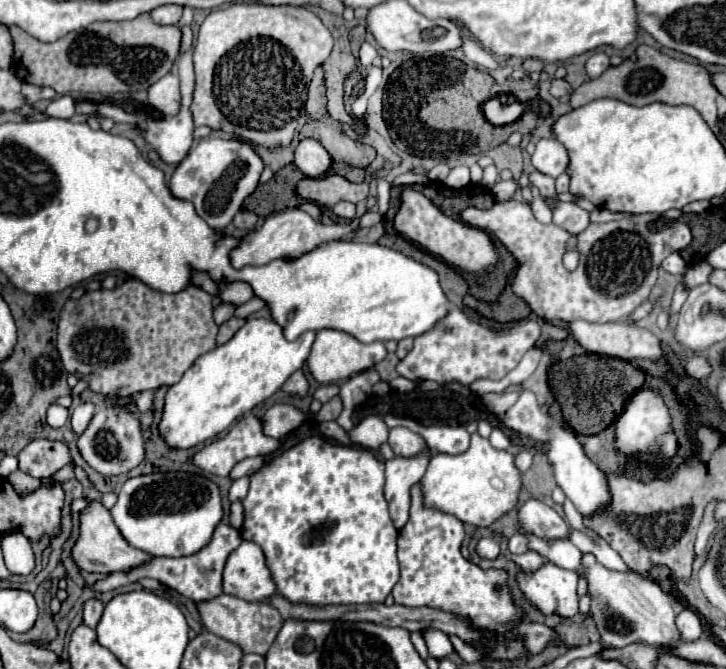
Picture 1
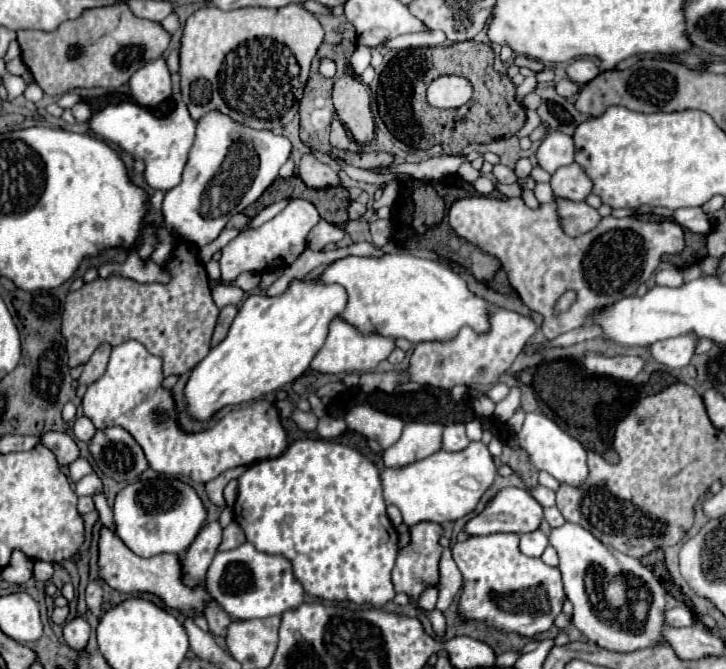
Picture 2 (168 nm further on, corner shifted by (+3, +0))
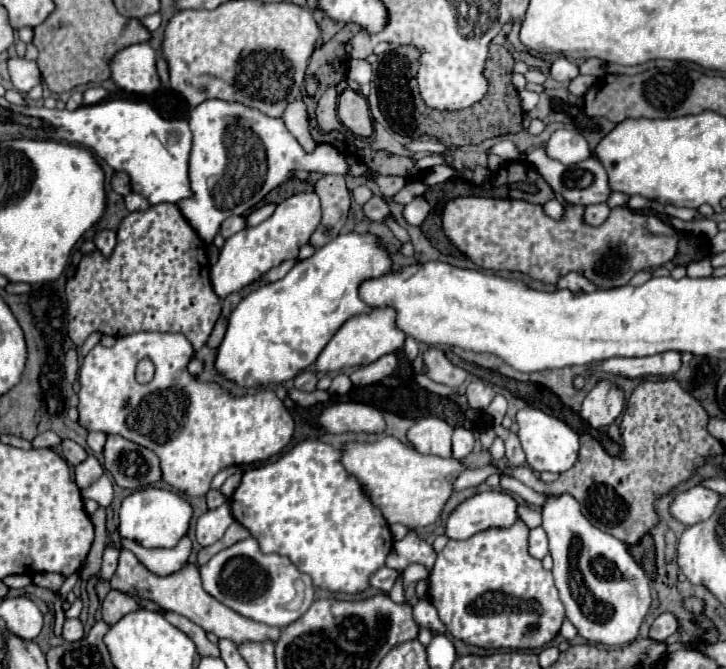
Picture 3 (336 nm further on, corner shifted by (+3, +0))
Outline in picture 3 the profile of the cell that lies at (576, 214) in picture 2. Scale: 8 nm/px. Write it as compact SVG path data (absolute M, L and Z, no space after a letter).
M599 203L599 205L589 205L585 209L585 215L583 215L583 221L587 221L589 225L597 227L601 225L605 219L609 217L609 207L605 203Z

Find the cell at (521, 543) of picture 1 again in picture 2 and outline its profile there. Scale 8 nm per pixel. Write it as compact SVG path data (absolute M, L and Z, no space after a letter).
M541 529L521 535L521 553L525 553L527 557L541 557L547 545L547 535Z

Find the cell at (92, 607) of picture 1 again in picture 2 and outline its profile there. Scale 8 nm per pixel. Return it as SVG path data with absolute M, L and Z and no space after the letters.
M95 579L95 581L91 581L91 583L87 585L87 595L85 595L85 599L87 599L89 609L91 609L95 615L101 615L103 589L101 589L101 585L99 585L99 581L97 581L97 579Z

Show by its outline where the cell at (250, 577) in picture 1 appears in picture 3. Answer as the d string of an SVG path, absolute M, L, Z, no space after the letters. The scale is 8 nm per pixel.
M253 537L219 551L205 565L201 565L201 581L203 589L223 605L231 607L243 617L271 627L287 627L299 619L311 607L315 591L311 577L301 573L289 557L261 553Z

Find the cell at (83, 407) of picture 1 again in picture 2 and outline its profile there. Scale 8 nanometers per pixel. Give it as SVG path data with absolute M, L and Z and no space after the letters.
M83 415L83 417L77 417L73 431L75 431L75 437L77 437L77 439L81 439L81 441L89 443L89 441L93 439L93 435L95 435L95 431L97 431L97 429L95 429L95 427L93 427L93 423Z

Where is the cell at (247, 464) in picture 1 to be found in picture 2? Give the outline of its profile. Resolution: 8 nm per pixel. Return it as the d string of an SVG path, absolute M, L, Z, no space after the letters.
M233 467L233 469L221 473L217 479L209 481L209 483L205 485L205 491L207 491L209 501L215 503L215 505L219 505L219 507L225 507L227 503L225 503L225 499L223 499L223 489L225 489L225 485L227 485L229 481L237 479L243 471L245 471L245 467Z

